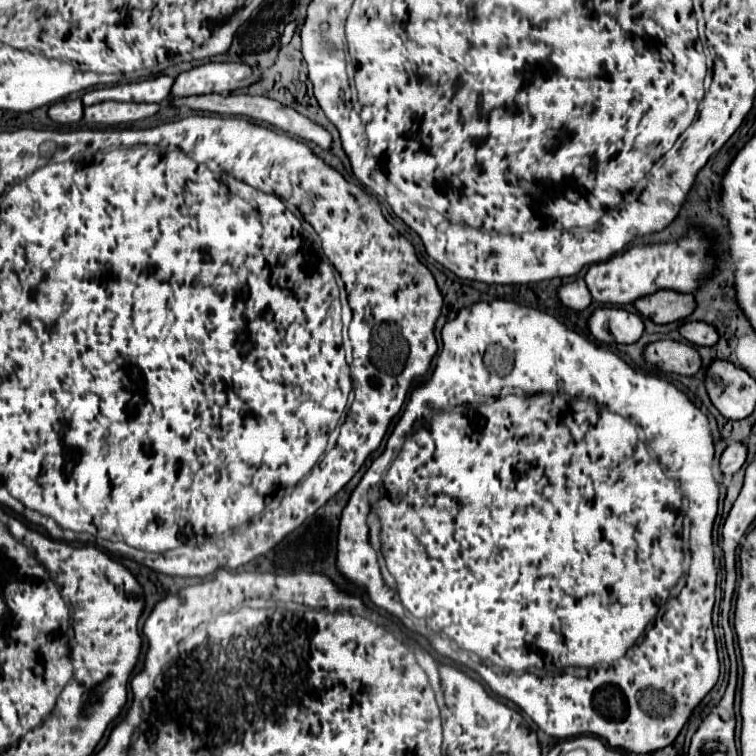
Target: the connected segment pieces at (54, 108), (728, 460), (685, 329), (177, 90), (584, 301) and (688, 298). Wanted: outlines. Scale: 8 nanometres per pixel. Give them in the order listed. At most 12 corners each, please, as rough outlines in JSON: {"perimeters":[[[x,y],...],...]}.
{"perimeters":[[[80,98],[60,100],[48,108],[58,124],[82,118]],[[730,444],[720,458],[724,476],[746,462],[746,446]],[[684,322],[678,332],[690,344],[712,346],[716,330],[704,322]],[[210,62],[182,72],[172,96],[224,94],[260,76],[246,64]],[[582,278],[558,286],[558,298],[572,310],[590,306],[592,296]],[[658,290],[634,302],[656,324],[686,318],[694,296]]]}

